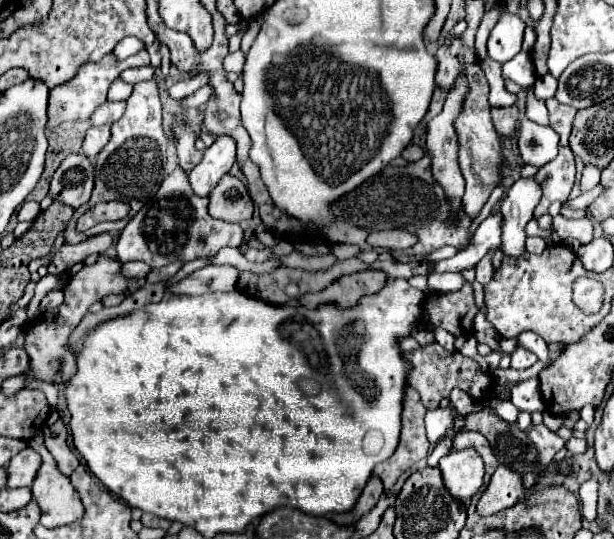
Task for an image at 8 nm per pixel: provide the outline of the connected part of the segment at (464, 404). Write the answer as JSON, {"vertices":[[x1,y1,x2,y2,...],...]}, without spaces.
{"vertices":[[462,390,452,392,449,398,456,412,462,416,466,416,466,414,470,414,470,412,478,412,478,410,482,408,482,404,480,404,480,402,470,400,470,396,468,396,466,392,462,392]]}

